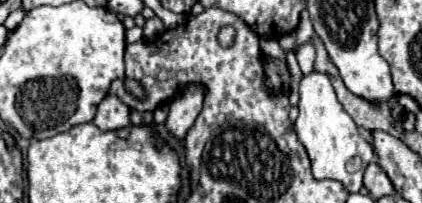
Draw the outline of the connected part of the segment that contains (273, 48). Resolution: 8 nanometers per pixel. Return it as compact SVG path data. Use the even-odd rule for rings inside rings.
M264 39L259 40L260 49L264 55L279 60L284 60L286 57L285 51L280 47L277 39Z

